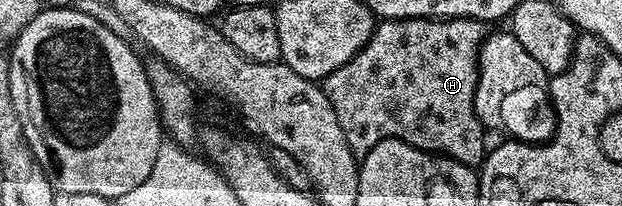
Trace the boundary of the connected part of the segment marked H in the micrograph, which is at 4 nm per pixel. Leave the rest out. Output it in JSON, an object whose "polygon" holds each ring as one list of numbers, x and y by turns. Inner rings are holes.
{"polygon":[[395,18,378,21,374,25,373,35,369,37,368,44,350,62,343,64,343,68,331,72,323,80,325,95,331,108,335,108,335,116,339,116,339,128,343,128,343,136,347,136,347,144,352,148,353,155,360,160,365,157,368,150,375,148,375,144,388,138,399,138,417,150,427,150,431,154,454,158,465,166,480,167,487,153,487,145,485,146,487,131,475,112,475,88,477,87,477,55,480,54,481,44,486,37,486,23,477,22,473,18]]}

